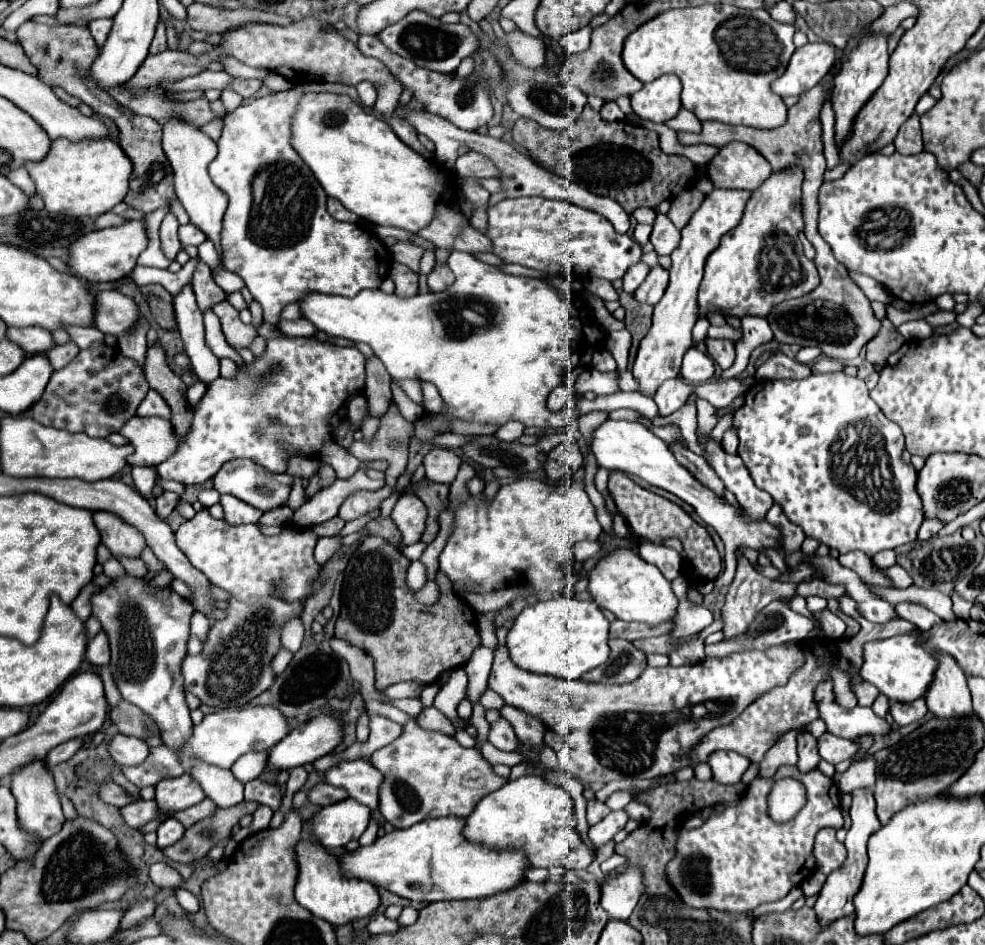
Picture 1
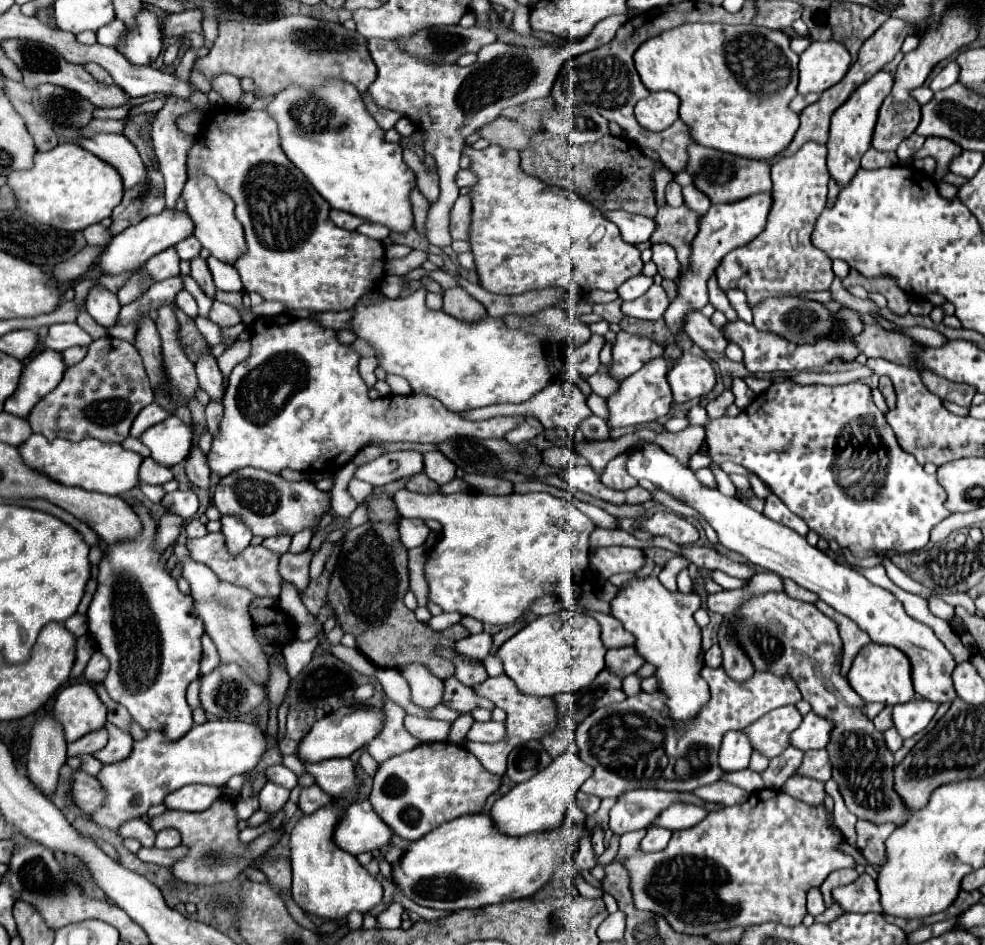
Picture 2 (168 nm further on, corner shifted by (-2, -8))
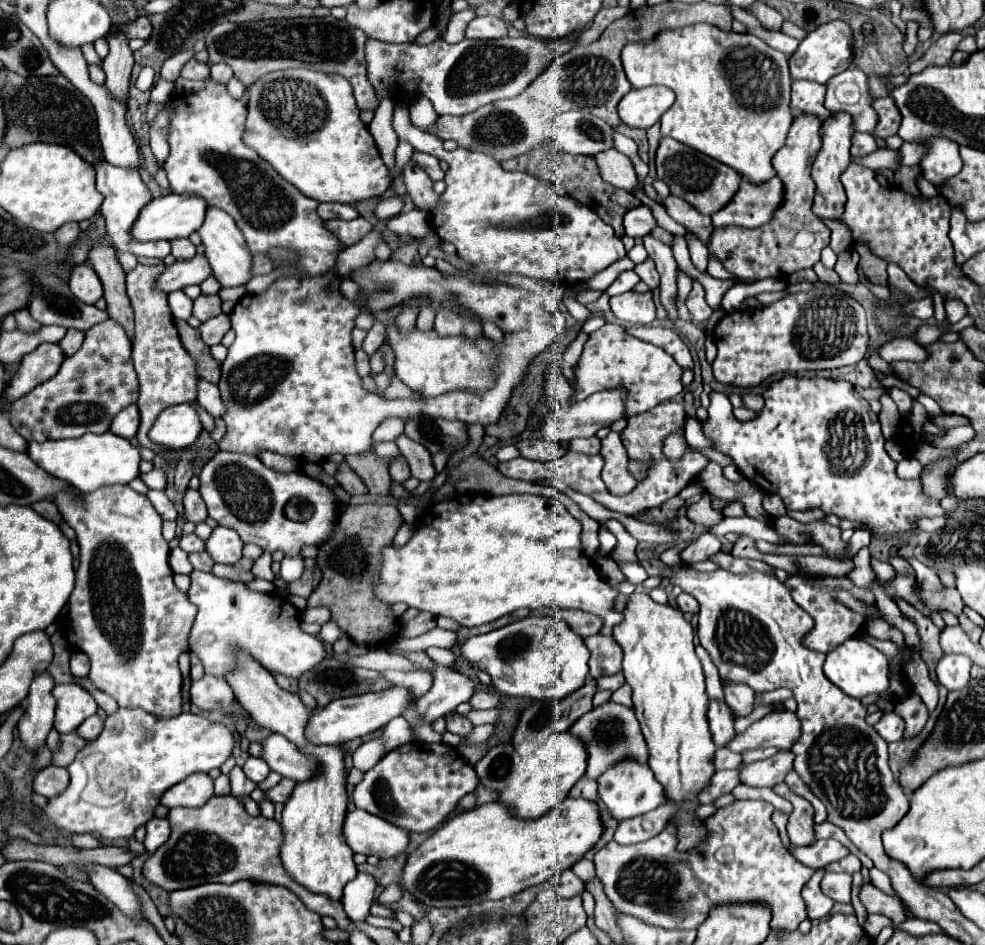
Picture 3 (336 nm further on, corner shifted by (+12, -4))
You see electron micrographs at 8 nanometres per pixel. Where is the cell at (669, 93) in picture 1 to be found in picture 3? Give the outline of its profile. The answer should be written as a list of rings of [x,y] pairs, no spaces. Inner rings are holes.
[[[654,85],[644,89],[632,89],[618,103],[618,113],[622,123],[626,123],[628,127],[650,129],[654,123],[660,121],[662,113],[670,109],[672,103],[674,93],[666,87]]]

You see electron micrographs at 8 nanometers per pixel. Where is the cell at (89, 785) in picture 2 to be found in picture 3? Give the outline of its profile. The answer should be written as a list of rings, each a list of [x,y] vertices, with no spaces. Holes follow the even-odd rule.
[[[46,767],[40,769],[34,779],[34,793],[40,793],[44,797],[56,797],[58,793],[66,791],[66,785],[70,783],[70,775],[66,767]]]

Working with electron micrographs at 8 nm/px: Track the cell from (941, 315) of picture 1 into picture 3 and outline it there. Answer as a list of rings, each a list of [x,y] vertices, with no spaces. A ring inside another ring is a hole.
[[[946,301],[944,309],[946,309],[946,323],[958,323],[966,315],[966,309],[960,301]]]

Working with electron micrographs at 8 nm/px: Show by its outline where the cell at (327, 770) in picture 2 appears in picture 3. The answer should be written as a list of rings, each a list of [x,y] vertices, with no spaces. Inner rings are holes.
[[[272,733],[262,743],[262,747],[262,759],[268,763],[268,767],[296,783],[312,779],[312,775],[316,775],[316,769],[320,767],[316,757],[302,753],[292,741],[286,741],[286,737],[278,733]]]

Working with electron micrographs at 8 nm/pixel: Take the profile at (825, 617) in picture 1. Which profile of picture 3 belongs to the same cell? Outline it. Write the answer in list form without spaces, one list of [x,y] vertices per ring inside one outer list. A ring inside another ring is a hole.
[[[792,711],[782,713],[770,713],[750,725],[744,733],[736,735],[726,747],[742,753],[746,749],[760,749],[760,747],[778,747],[778,749],[790,749],[794,741],[798,741],[800,725],[798,717],[794,717]]]

